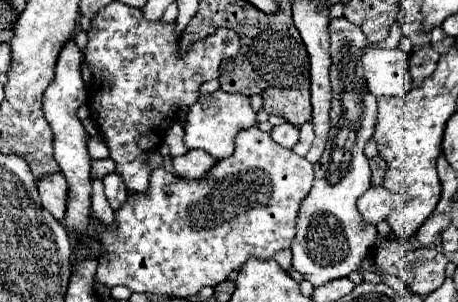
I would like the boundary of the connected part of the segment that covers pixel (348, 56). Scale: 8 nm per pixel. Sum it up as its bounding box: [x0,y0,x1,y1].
[292,16,378,286]

